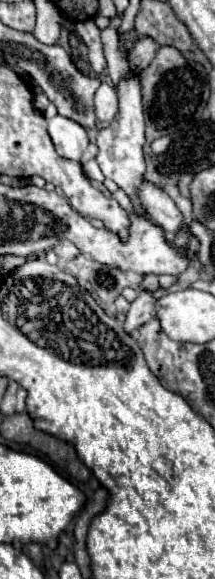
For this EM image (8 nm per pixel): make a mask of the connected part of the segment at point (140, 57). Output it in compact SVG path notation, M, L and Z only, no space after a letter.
M142 37L142 39L136 43L136 47L130 51L128 59L130 59L130 63L132 63L136 69L144 69L144 67L148 67L150 61L154 59L158 47L160 47L160 45L158 45L152 37Z

